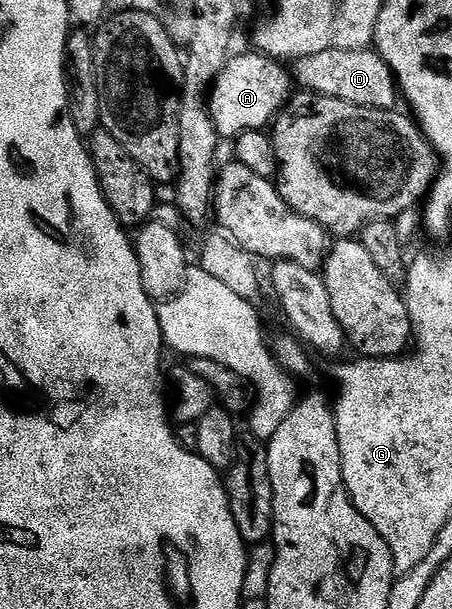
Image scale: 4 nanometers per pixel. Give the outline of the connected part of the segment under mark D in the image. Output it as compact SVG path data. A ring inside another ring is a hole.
M374 48L330 49L317 51L317 55L294 58L293 81L300 90L329 95L333 99L345 99L345 103L357 103L357 107L395 109L401 90L395 72L385 63Z

